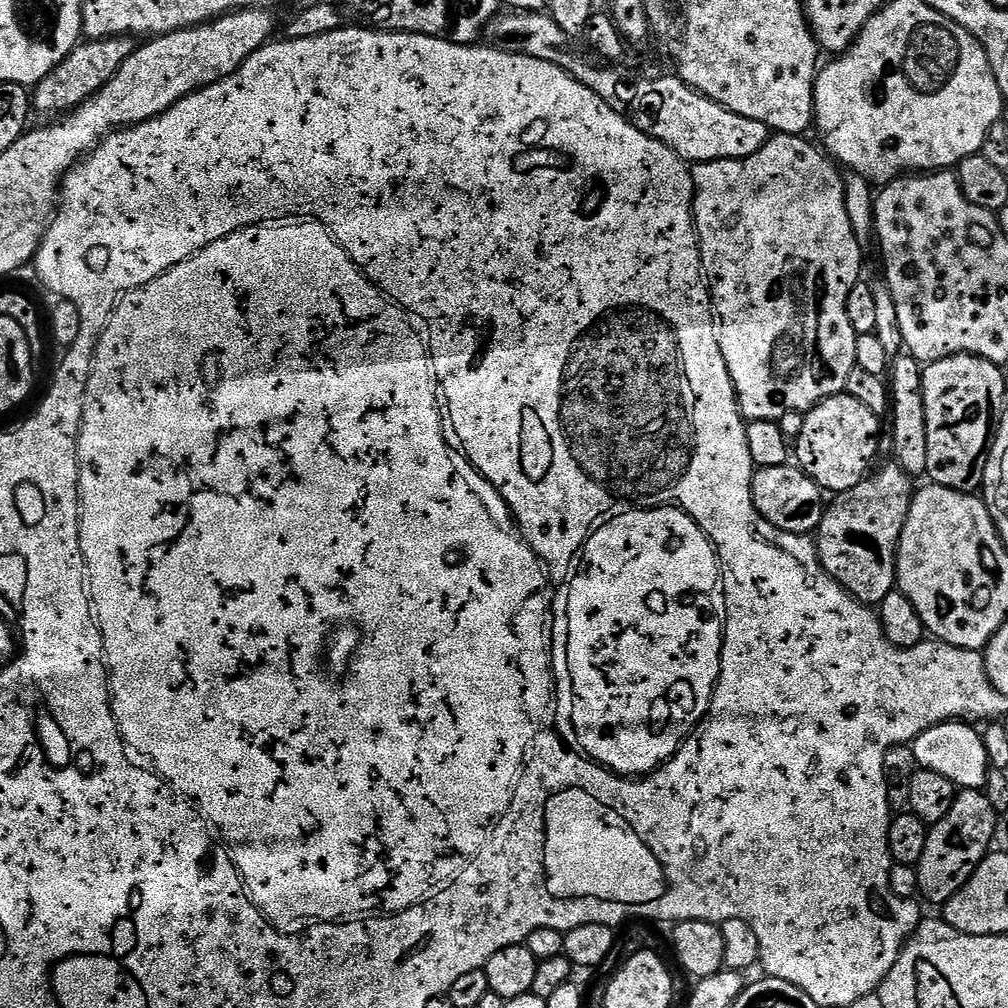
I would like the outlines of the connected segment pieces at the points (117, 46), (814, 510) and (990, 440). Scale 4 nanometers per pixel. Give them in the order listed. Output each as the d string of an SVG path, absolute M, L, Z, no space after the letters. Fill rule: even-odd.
M112 36L109 40L89 40L77 44L74 51L68 55L65 60L56 67L44 80L40 80L32 92L32 106L40 112L60 112L56 114L67 114L80 107L94 95L95 92L101 92L106 86L106 82L112 80L112 76L122 66L122 62L126 62L126 58L130 58L130 54L134 54L138 44L133 37L130 36Z
M788 462L769 468L757 467L752 474L752 497L758 514L762 514L766 522L790 534L806 536L815 533L824 517L826 507L824 489L819 488L800 467Z
M947 356L933 364L923 365L922 398L926 406L926 476L938 486L975 493L984 483L984 471L996 441L1004 404L1004 371L999 364L981 356Z

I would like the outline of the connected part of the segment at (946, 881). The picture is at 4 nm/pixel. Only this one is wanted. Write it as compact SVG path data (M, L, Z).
M957 791L954 806L950 806L950 814L946 814L942 822L928 828L925 850L916 868L919 895L925 896L936 906L942 906L947 900L954 898L954 894L962 890L962 886L974 874L976 867L984 861L984 857L993 847L996 820L998 814L994 806L990 806L990 798L985 796L983 791Z

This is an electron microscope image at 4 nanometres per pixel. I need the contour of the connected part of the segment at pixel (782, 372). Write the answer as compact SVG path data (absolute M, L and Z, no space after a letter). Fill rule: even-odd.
M785 132L772 134L764 146L757 153L750 154L749 157L742 157L735 160L716 160L697 163L690 172L690 184L694 189L694 199L692 202L692 218L696 226L696 241L700 243L700 267L704 273L705 281L712 294L712 310L716 317L718 331L716 337L720 343L722 350L722 358L726 358L726 370L730 370L730 378L732 385L736 391L736 400L740 403L740 415L745 421L751 422L755 420L772 420L783 421L783 416L788 416L791 412L803 414L808 412L815 404L820 404L828 396L839 396L844 392L846 386L846 378L850 378L850 370L856 368L856 331L854 326L850 326L850 317L846 314L846 298L850 298L850 290L854 290L854 286L861 283L860 276L860 252L862 246L858 242L858 238L854 234L854 230L850 226L850 218L846 214L846 202L844 201L844 177L841 169L819 147L816 148L804 136L791 136Z

